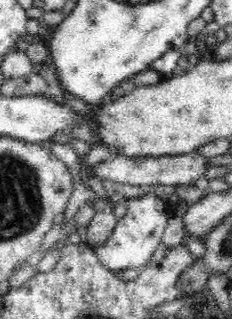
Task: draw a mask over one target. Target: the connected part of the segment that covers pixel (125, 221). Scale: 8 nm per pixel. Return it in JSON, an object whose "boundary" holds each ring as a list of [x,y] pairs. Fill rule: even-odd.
{"boundary":[[[129,199],[127,211],[117,220],[113,233],[109,236],[109,239],[101,245],[93,247],[95,253],[98,255],[100,262],[112,272],[119,270],[136,269],[140,270],[150,262],[152,254],[156,252],[161,243],[163,233],[146,233],[148,230],[148,222],[154,226],[164,226],[166,224],[166,212],[162,212],[160,208],[156,206],[144,206],[144,212],[142,210],[134,210],[136,208],[136,202],[138,200]],[[144,218],[144,228],[140,226],[140,220]]]}

